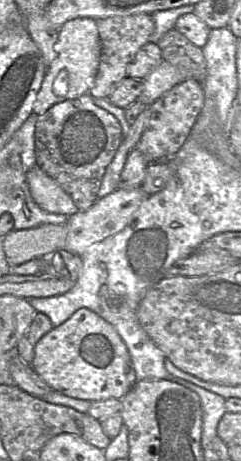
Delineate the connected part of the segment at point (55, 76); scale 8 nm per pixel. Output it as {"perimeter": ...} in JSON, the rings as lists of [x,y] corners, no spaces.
{"perimeter":[[[79,17],[66,21],[59,28],[57,55],[47,72],[33,105],[36,115],[45,113],[54,104],[86,94],[91,89],[100,64],[100,38],[96,20]]]}

